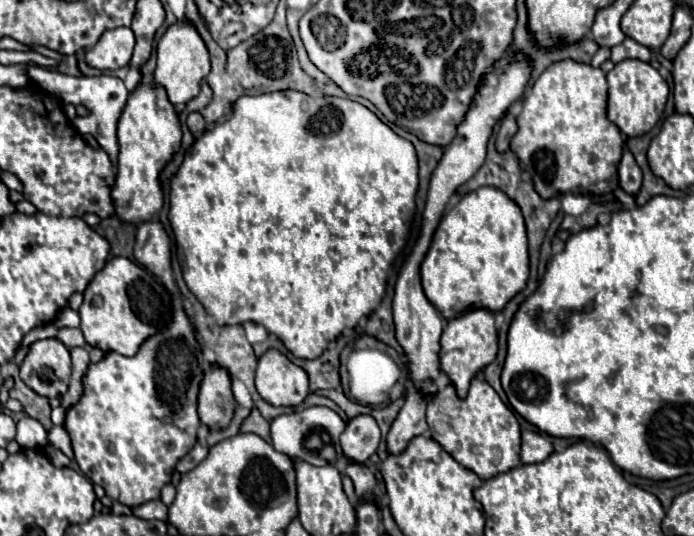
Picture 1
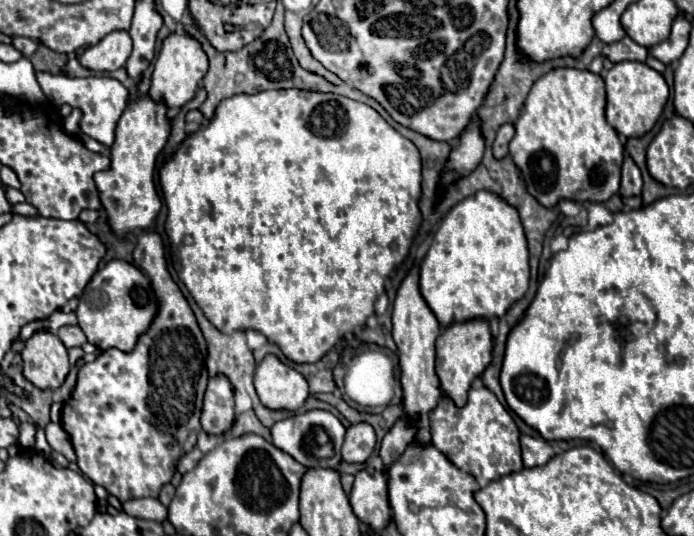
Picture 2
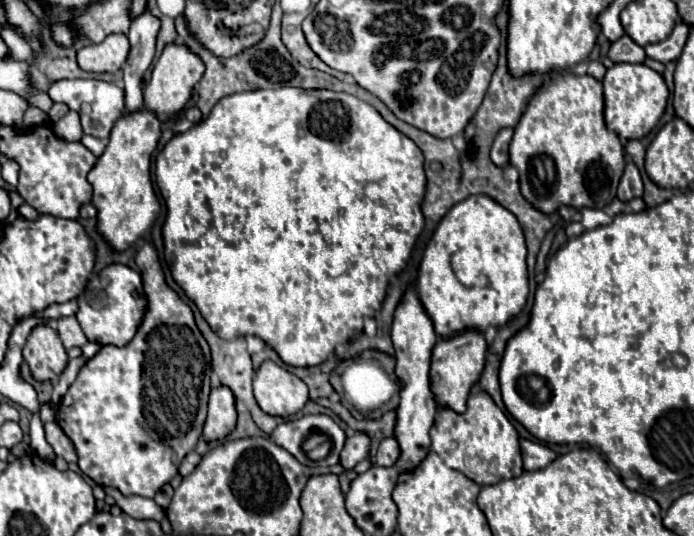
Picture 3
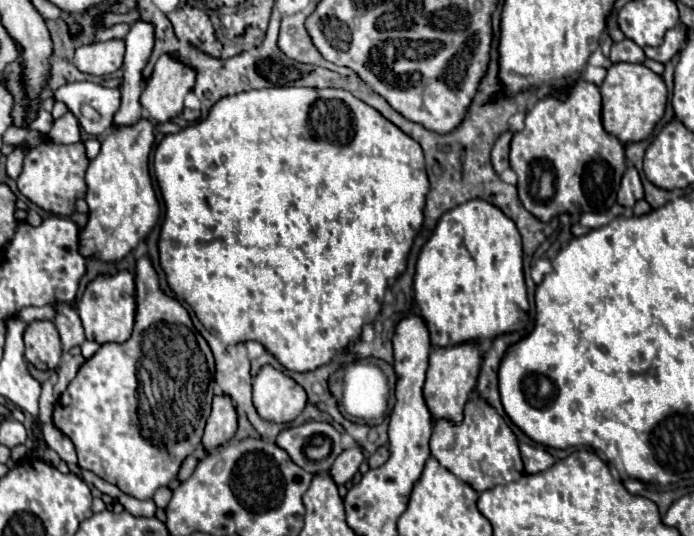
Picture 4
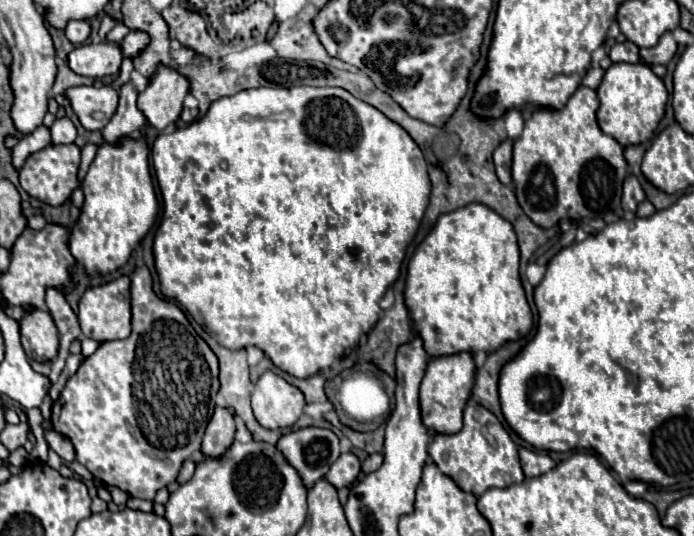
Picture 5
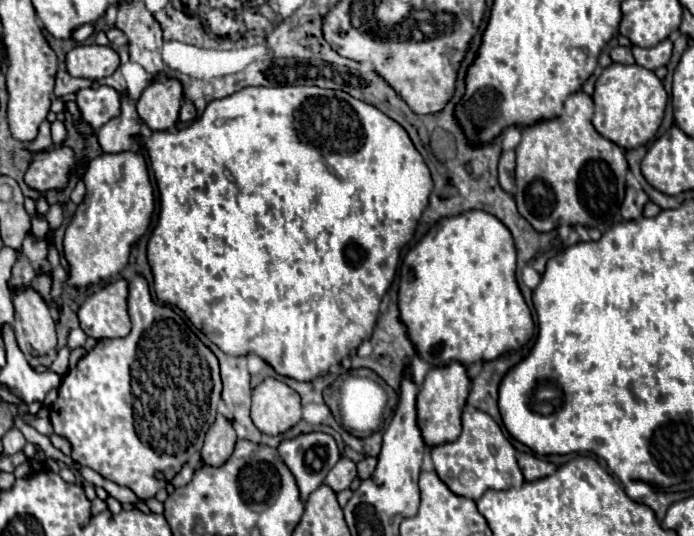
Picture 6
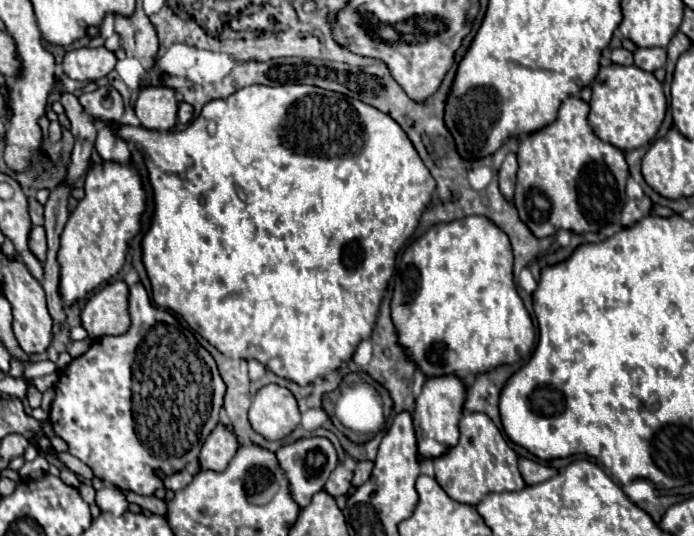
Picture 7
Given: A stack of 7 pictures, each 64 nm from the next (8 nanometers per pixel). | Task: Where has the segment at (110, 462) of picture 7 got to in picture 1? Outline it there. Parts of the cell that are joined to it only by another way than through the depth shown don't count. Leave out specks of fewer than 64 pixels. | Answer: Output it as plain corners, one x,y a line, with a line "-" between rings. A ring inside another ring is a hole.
146,220
138,226
134,256
136,260
154,272
162,284
172,292
174,300
174,320
170,322
168,330
158,332
156,336
148,338
136,356
126,358
118,352
108,352
104,360
90,364
88,374
84,378
84,396
82,400
66,412
66,432
72,438
74,458
80,470
98,486
106,490
106,496
128,506
136,508
150,500
160,498
160,490
164,484
170,482
176,462
186,456
196,444
196,432
200,426
200,418
196,412
196,398
198,386
202,382
204,370
204,356
200,352
200,344
196,340
196,330
190,318
184,312
182,296
176,290
172,278
172,264
170,264
170,236
164,230
160,220

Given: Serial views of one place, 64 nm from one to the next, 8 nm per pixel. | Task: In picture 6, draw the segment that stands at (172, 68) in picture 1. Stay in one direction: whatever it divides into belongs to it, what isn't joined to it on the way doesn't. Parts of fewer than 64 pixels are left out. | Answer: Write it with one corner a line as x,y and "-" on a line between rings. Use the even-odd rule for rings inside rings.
178,78
154,80
138,98
136,110
144,124
152,130
166,130
178,122
178,112
184,100
184,88

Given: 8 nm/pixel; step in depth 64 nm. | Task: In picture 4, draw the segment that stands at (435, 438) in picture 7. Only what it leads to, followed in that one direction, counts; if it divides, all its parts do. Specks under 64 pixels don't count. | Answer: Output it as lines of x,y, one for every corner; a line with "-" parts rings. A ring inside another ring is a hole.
464,342
448,348
432,348
430,366
428,366
426,384
424,384
424,398
434,418
450,418
454,422
462,420
464,404
472,388
476,386
480,364
482,364
482,356
476,342

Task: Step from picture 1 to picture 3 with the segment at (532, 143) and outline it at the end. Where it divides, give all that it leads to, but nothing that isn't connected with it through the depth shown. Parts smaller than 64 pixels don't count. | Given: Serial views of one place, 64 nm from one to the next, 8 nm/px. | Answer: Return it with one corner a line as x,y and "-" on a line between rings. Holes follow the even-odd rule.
558,74
554,78
550,78
546,84
542,84
538,88
538,92
530,98
520,122
516,124
514,128
514,138
510,142
510,164
520,172
520,188
522,188
522,194
524,198
534,206
538,208
540,212
544,214
552,214
554,210
558,210
558,206
572,206
576,210
580,210
582,206
586,208
602,208
606,204
610,204
616,196
616,188
618,188
618,182
620,182
620,176
622,176
622,170
624,170
624,146
620,144
618,140
618,134
614,134
612,130
606,128
604,124
604,88
602,88
602,82
588,76
588,74
582,74
582,76
576,76
576,74

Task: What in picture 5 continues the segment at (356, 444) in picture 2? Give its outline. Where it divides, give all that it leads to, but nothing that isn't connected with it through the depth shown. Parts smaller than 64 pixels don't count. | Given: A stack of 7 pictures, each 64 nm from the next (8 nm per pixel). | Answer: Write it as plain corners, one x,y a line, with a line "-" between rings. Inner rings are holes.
346,452
346,454
340,454
336,464
332,464
326,480
332,486
342,488
342,486
350,486
358,478
358,474
360,474
360,458
352,452

